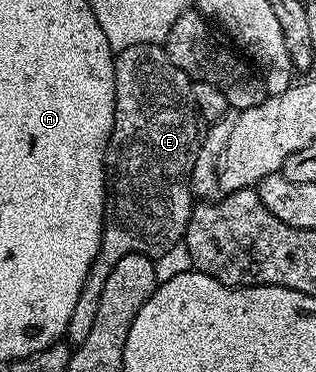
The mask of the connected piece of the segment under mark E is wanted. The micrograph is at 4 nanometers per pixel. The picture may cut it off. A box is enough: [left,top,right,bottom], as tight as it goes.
[66,43,202,345]

